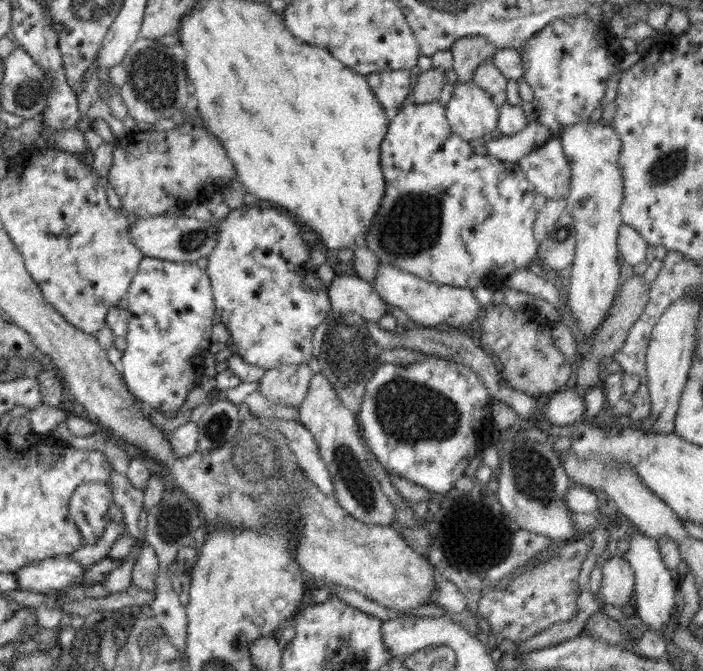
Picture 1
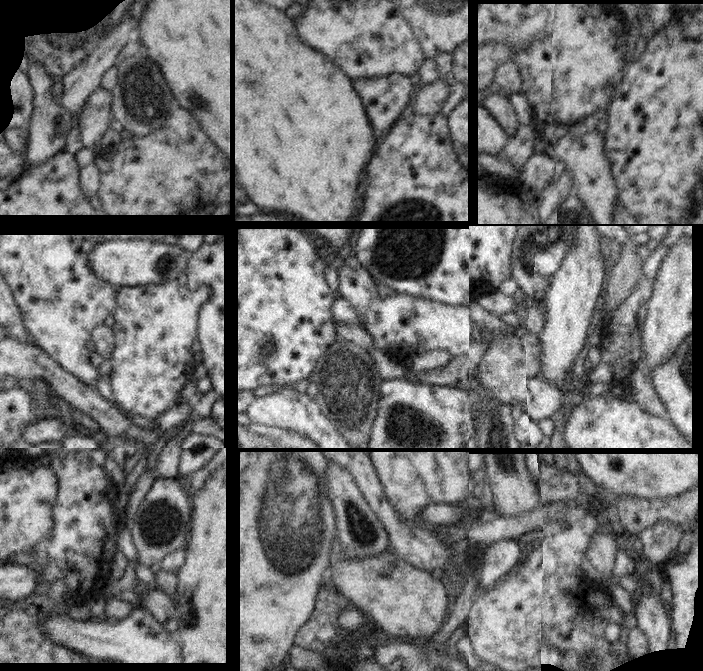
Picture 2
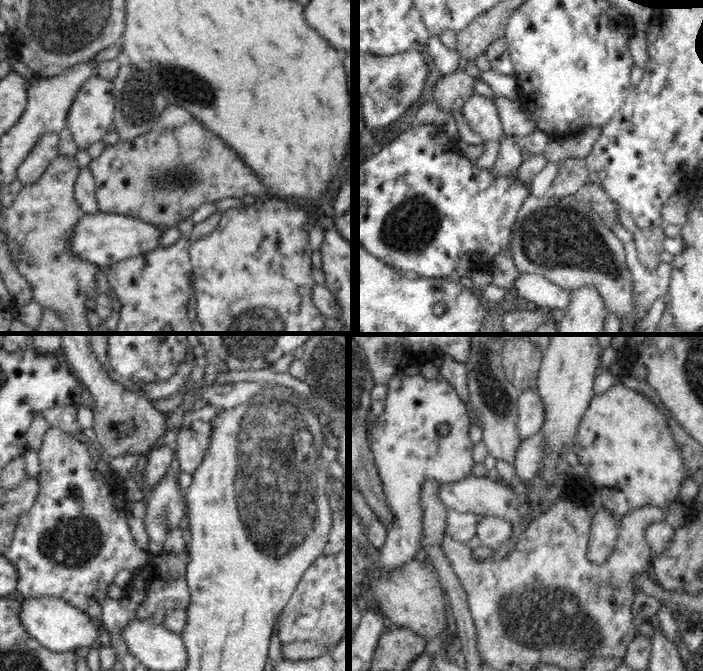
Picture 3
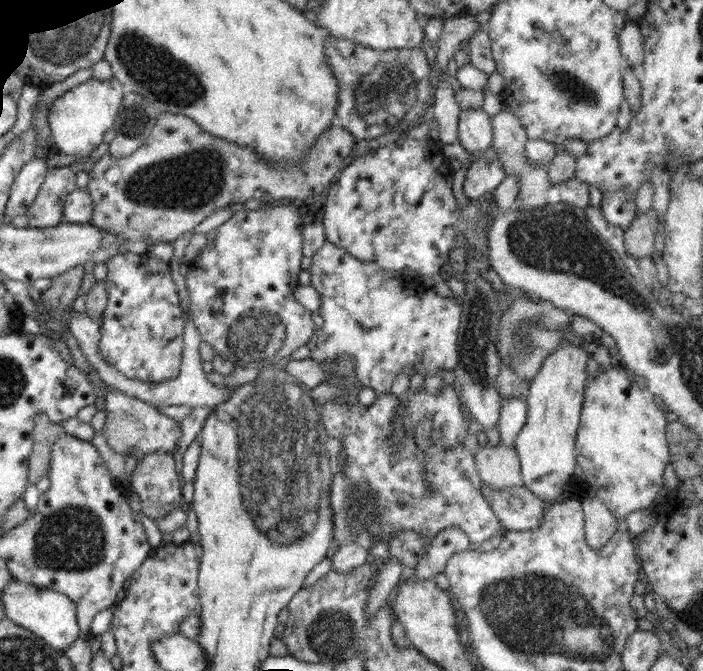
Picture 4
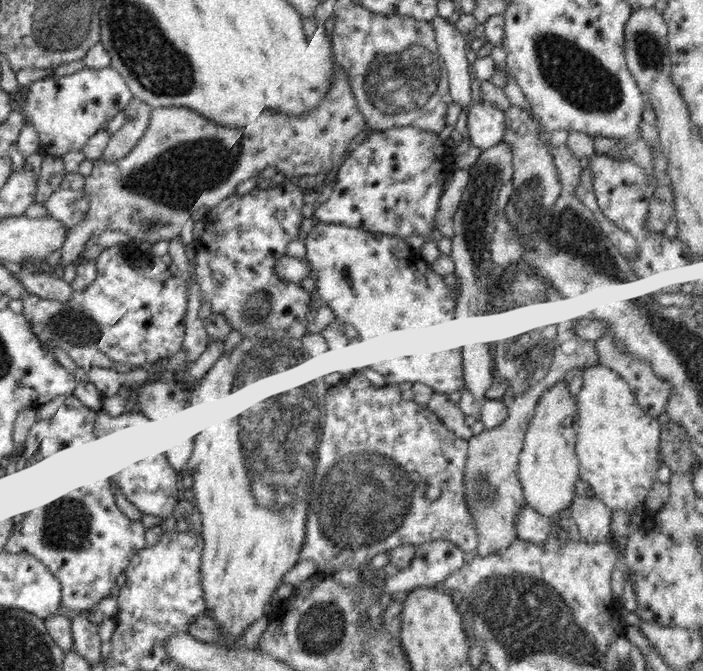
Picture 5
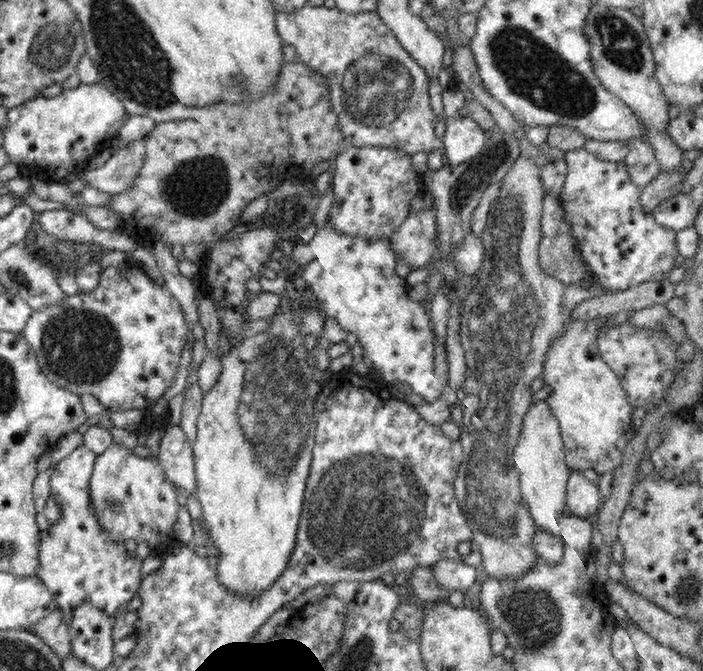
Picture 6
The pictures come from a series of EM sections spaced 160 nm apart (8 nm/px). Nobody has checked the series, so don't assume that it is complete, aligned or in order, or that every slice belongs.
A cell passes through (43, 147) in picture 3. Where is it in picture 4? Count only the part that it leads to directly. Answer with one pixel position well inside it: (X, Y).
(31, 178)

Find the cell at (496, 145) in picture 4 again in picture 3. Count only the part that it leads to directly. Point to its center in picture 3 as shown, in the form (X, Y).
(516, 123)

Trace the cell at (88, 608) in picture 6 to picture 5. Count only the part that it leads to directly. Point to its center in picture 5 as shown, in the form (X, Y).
(88, 644)

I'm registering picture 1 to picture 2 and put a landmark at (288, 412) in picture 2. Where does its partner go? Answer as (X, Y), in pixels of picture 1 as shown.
(285, 395)

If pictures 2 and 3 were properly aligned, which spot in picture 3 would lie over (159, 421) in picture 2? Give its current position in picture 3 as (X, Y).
(162, 397)

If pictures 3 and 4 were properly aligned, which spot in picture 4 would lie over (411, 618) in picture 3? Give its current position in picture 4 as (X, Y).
(411, 617)

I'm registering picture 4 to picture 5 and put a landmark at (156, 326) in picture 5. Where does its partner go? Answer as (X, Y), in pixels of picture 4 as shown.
(154, 358)

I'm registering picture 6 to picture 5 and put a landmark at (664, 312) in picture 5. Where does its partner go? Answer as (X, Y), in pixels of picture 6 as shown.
(649, 293)

